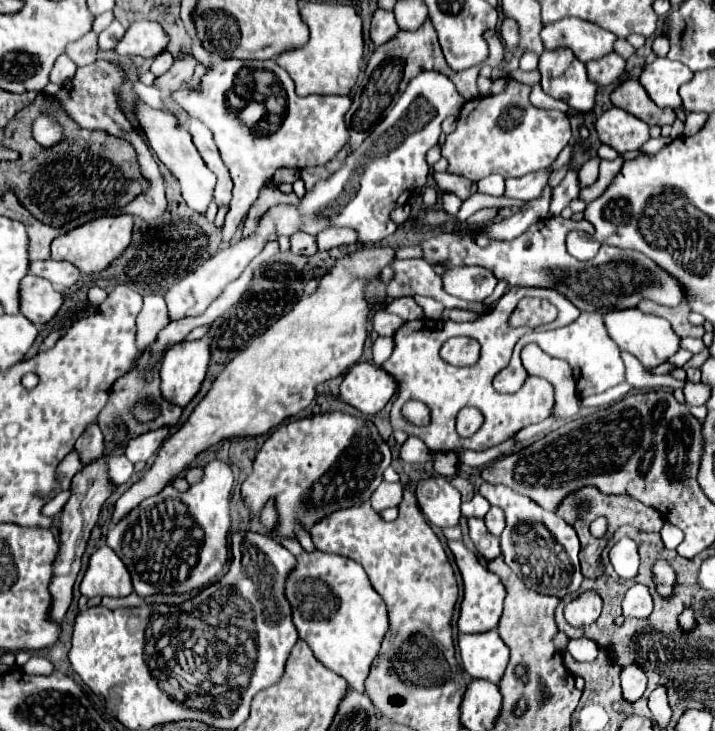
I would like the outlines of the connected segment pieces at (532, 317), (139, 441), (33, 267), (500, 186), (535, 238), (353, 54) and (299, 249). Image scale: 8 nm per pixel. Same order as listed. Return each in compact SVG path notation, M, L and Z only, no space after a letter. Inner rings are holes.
M524 298L522 302L518 302L510 318L510 324L536 328L536 326L552 322L554 318L556 318L556 308L550 302L540 300L540 298Z
M162 426L156 430L150 430L146 434L140 434L138 438L132 438L126 446L126 458L130 462L148 462L162 446L162 442L170 436L170 428Z
M44 260L44 262L30 262L30 274L42 276L50 280L52 284L60 284L64 288L70 288L82 278L82 272L76 270L70 262L56 262L56 260Z
M490 176L478 182L478 192L480 194L490 194L490 196L504 196L504 178L502 176Z
M562 216L546 218L530 226L524 234L510 242L492 240L486 248L474 244L474 234L484 226L464 226L454 232L434 234L422 242L422 258L444 270L458 266L482 266L488 268L500 282L506 282L508 288L514 286L540 286L550 288L566 296L582 312L600 312L608 314L610 310L626 310L638 306L640 300L652 300L662 306L678 306L686 300L684 286L660 268L648 256L636 250L622 250L616 246L602 244L598 256L588 262L580 262L566 250L566 234L570 230L584 230L594 234L594 226L586 220L564 220Z
M306 2L300 8L300 16L310 28L310 40L296 50L280 52L274 60L290 74L298 96L348 94L358 78L364 54L360 16L350 4L334 2Z
M296 232L290 238L290 252L292 254L304 254L304 256L316 254L316 238L306 234L306 232Z

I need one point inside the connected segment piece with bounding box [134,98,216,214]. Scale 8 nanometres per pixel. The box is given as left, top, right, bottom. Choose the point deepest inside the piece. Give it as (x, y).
(172, 144)

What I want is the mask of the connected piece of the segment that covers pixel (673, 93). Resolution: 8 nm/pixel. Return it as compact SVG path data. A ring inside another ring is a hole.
M656 58L652 64L646 64L640 72L640 84L648 92L648 96L658 106L670 106L680 108L680 96L678 88L688 82L694 76L694 72L684 66L682 62L672 62L668 58Z

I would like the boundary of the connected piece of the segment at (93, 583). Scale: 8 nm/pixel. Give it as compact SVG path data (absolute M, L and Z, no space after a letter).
M108 546L98 548L90 560L80 584L80 592L92 596L128 596L132 592L130 574L120 558Z

